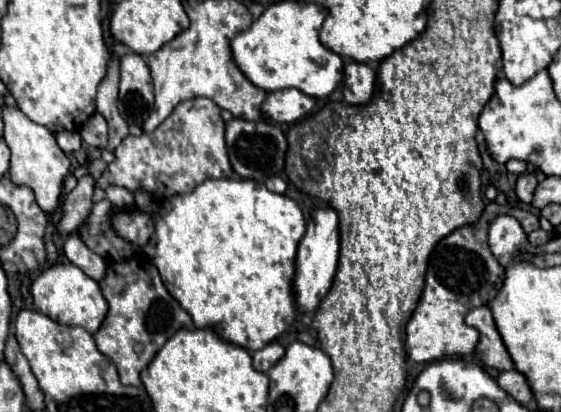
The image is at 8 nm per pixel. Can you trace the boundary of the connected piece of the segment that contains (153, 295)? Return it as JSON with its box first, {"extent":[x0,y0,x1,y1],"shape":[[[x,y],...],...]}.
{"extent":[94,260,194,386],"shape":[[[126,260],[110,264],[106,276],[98,282],[108,302],[108,314],[100,330],[94,334],[96,346],[118,368],[120,382],[126,386],[142,386],[140,372],[148,366],[154,354],[164,342],[182,326],[194,328],[190,314],[168,294],[156,266],[148,264],[148,270],[138,260]]]}

